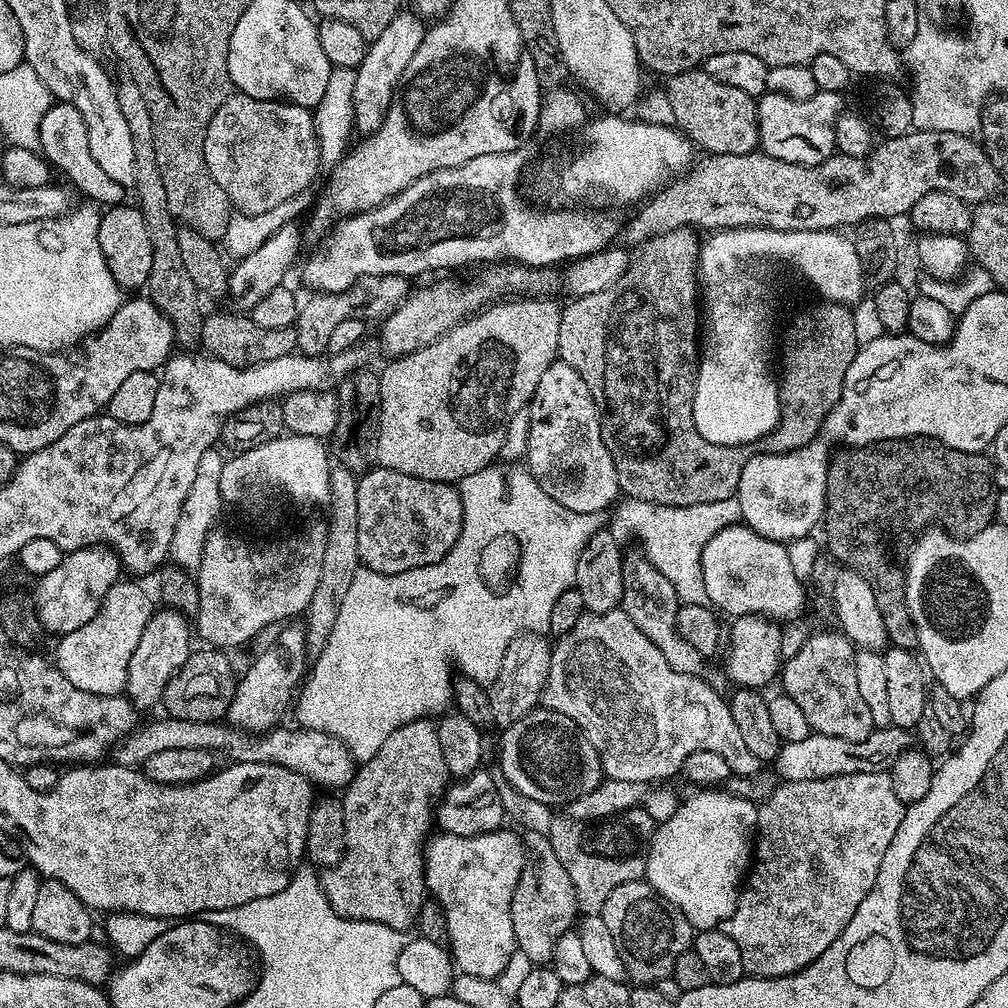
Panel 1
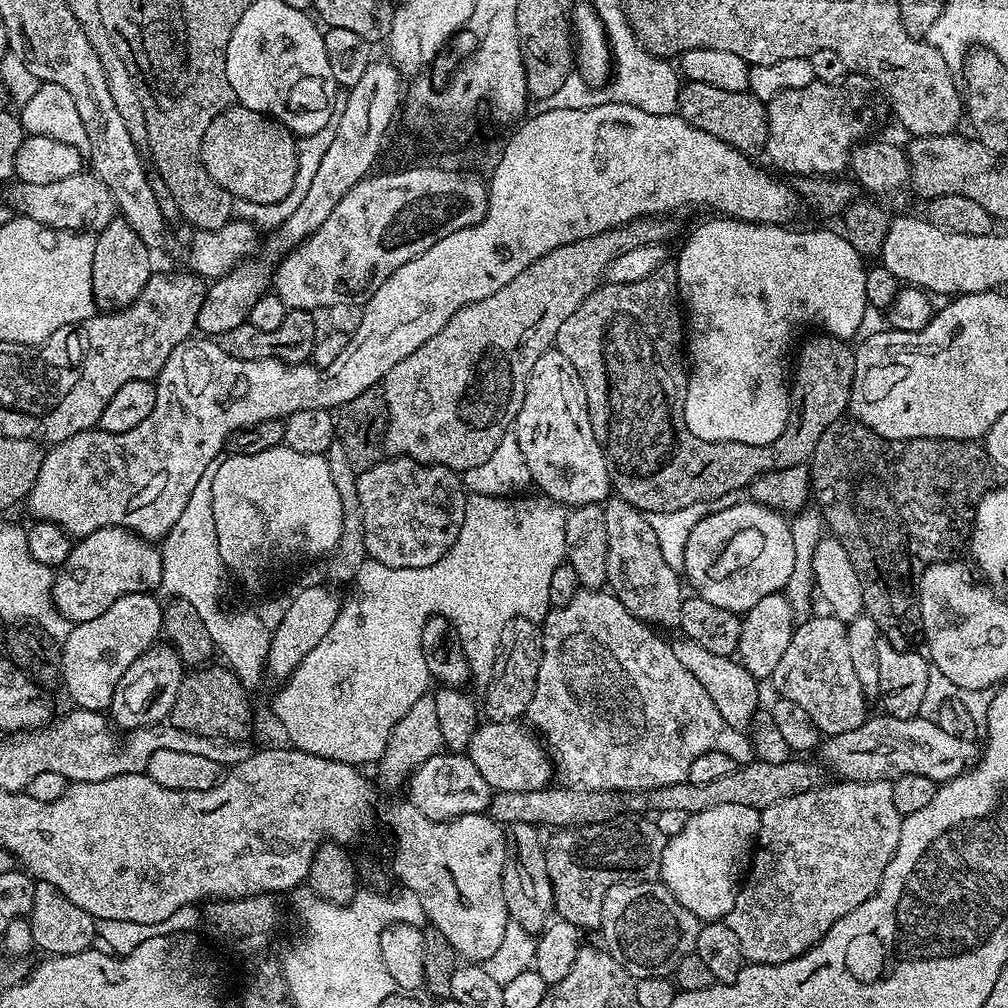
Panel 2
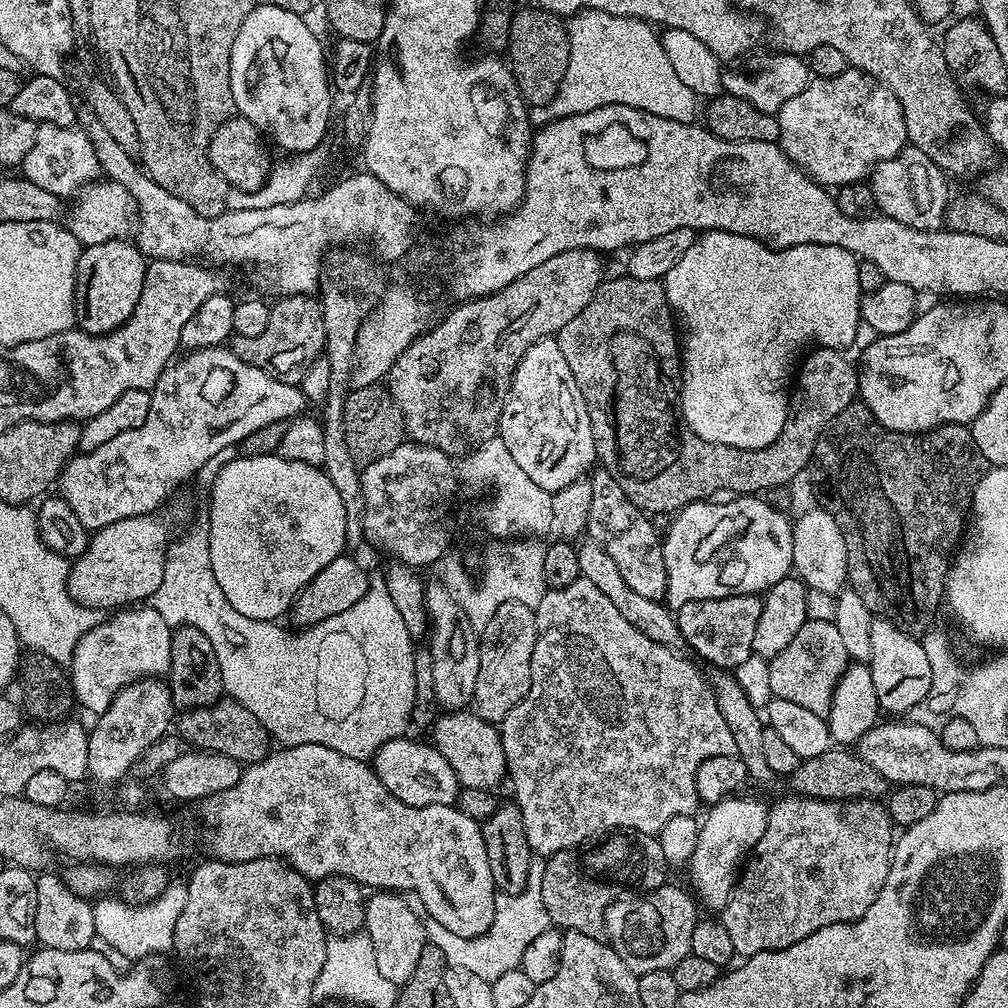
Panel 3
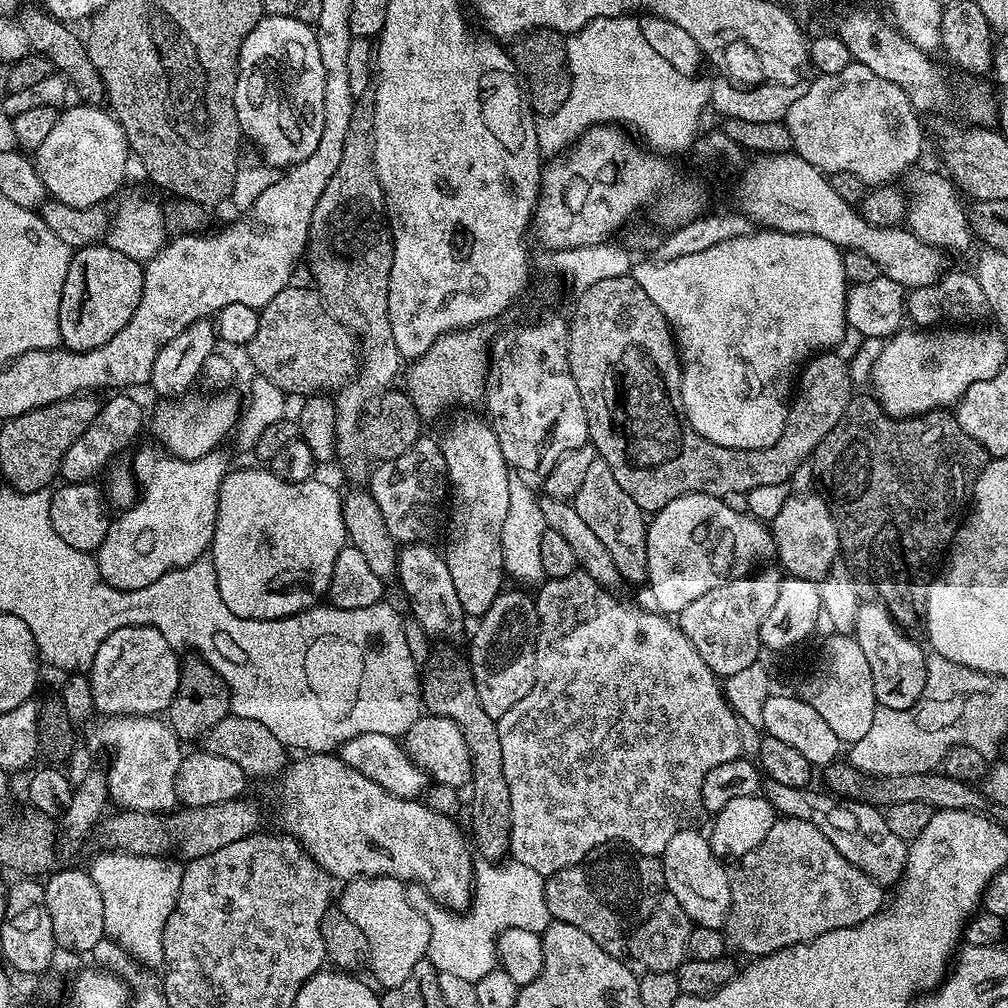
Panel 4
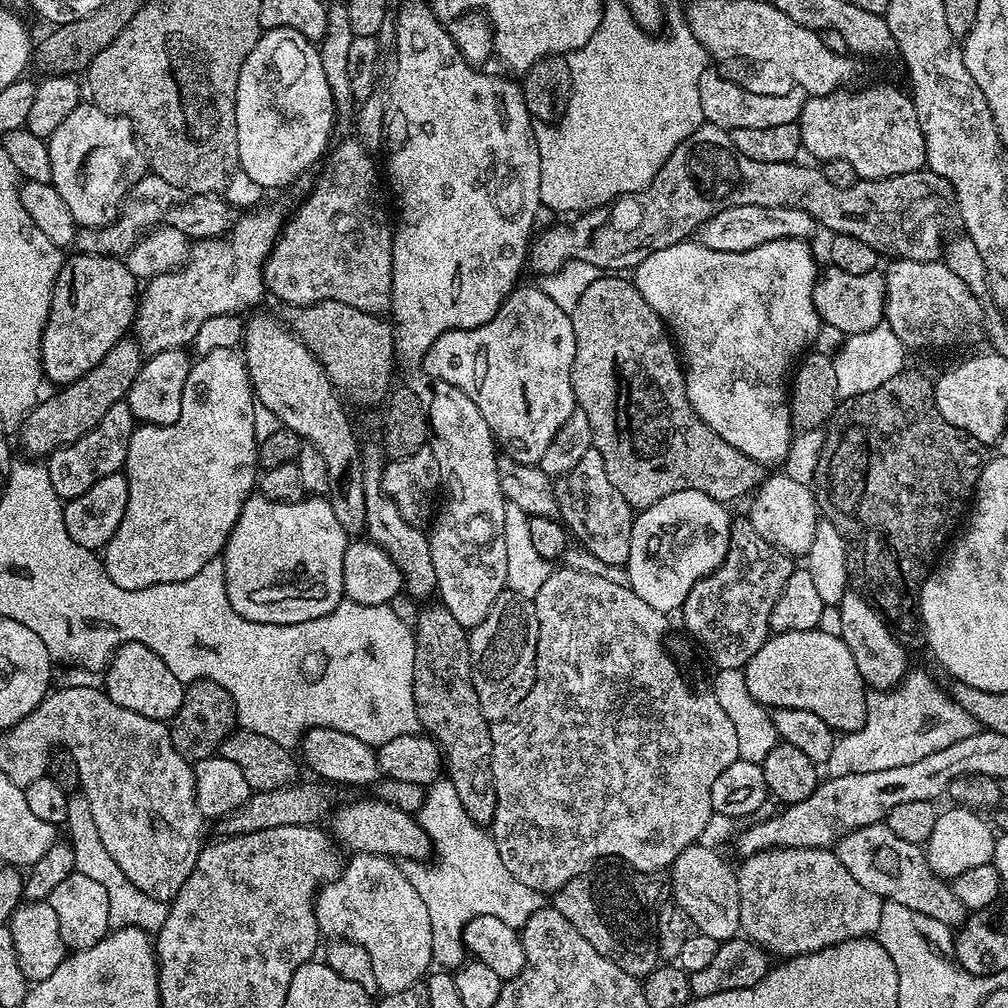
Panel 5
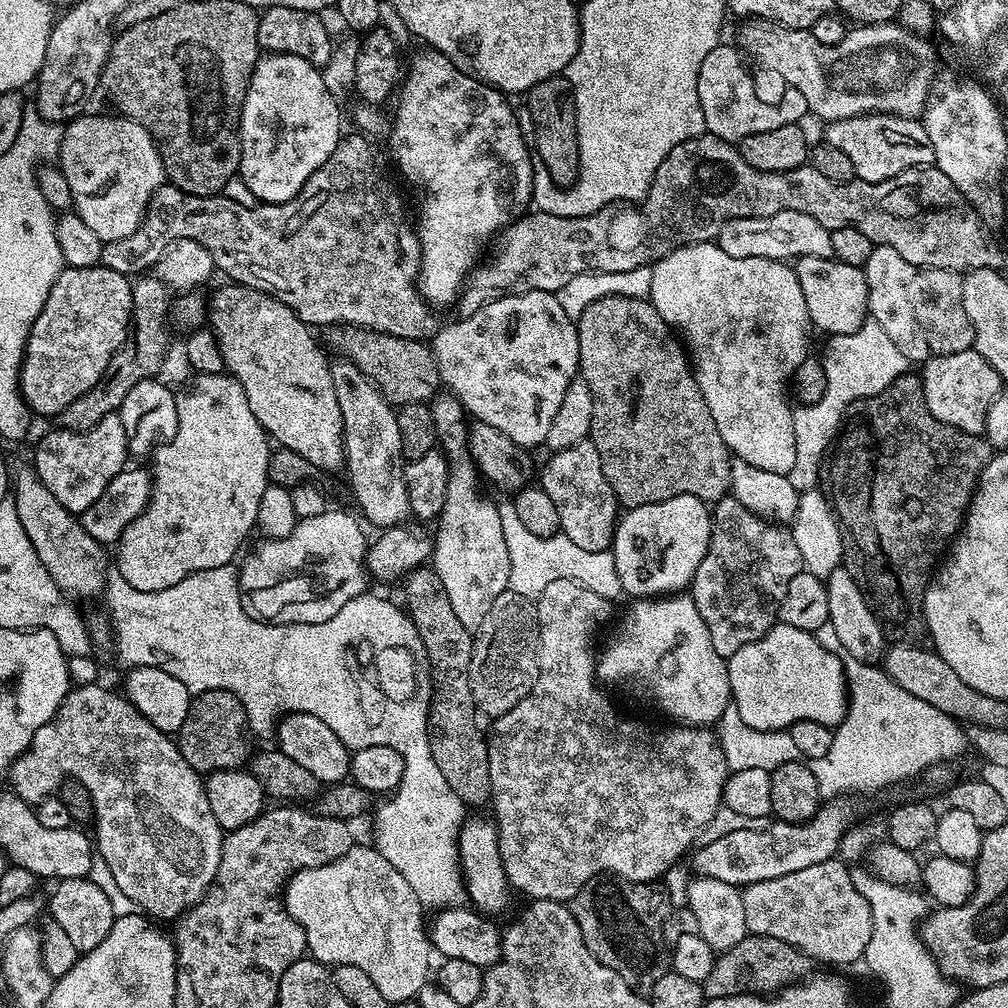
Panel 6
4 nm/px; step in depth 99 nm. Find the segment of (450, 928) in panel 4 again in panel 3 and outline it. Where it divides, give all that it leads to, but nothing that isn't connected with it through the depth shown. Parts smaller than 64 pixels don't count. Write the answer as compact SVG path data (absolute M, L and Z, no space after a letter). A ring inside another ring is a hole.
M529 863L526 869L525 888L516 895L497 895L490 934L475 936L467 940L458 934L450 934L450 930L446 930L442 922L428 918L424 920L427 943L438 946L438 950L442 950L450 968L458 966L462 970L470 970L473 974L479 974L490 981L497 980L501 974L506 974L506 970L520 967L520 959L526 946L530 946L530 942L534 942L538 934L549 931L552 924L550 914L542 902L543 873L543 867L539 863Z

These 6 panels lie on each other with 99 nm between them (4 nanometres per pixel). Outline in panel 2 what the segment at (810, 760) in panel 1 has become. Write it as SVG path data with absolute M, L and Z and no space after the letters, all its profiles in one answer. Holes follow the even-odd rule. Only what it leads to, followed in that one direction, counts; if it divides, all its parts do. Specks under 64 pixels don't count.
M869 715L857 729L829 736L821 743L818 756L824 759L823 767L836 775L833 777L865 784L871 780L897 780L902 774L922 774L943 782L969 771L978 759L978 748L973 741L946 734L935 719L923 715L914 718L879 715Z

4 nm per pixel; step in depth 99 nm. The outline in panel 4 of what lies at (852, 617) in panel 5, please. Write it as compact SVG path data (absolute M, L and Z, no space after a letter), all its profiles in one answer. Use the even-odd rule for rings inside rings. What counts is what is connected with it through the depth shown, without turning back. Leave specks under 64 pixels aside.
M868 602L861 603L858 610L854 637L862 646L862 651L870 664L877 705L890 710L906 710L917 704L926 686L926 666L928 665L926 652L916 645L919 643L913 637L906 635L893 622L889 612L874 610L873 605Z

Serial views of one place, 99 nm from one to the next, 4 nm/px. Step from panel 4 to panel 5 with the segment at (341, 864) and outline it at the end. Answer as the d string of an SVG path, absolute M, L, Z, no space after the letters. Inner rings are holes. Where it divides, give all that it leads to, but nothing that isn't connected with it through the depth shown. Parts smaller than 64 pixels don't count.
M375 798L352 800L349 804L341 803L330 817L331 835L337 845L349 853L374 854L405 860L427 861L433 855L432 839L422 830L419 819L411 812L403 812L386 802Z

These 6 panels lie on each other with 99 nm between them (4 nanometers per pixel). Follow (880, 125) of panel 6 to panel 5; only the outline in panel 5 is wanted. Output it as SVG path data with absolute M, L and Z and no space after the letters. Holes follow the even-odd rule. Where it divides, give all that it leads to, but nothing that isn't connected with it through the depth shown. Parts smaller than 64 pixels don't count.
M888 84L864 88L861 92L852 91L809 96L798 121L803 151L817 156L820 162L850 162L862 180L881 180L883 176L921 171L926 164L926 146L911 95Z

